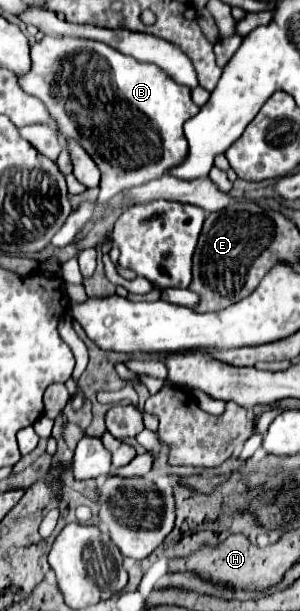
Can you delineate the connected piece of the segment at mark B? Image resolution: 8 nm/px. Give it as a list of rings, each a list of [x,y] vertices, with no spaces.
[[[45,36],[33,44],[31,70],[17,76],[17,82],[27,94],[39,98],[49,116],[55,120],[61,138],[79,142],[95,160],[101,172],[101,194],[95,210],[103,210],[107,202],[125,188],[141,186],[149,180],[161,178],[171,168],[179,166],[187,158],[187,140],[183,124],[199,112],[199,106],[191,100],[191,88],[171,82],[155,64],[137,62],[131,56],[119,54],[115,48],[85,40],[85,38],[51,38]]]

